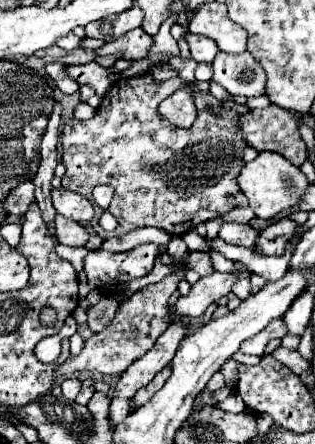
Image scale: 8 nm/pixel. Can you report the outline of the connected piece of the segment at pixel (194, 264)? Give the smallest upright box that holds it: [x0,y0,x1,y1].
[187,252,213,276]

